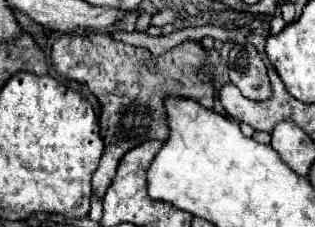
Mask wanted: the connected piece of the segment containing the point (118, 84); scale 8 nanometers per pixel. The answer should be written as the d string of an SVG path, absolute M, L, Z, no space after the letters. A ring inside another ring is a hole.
M90 33L90 35L62 35L52 43L52 63L54 69L68 79L82 81L100 101L100 135L104 139L104 153L98 169L92 175L92 193L104 199L110 187L120 159L146 141L150 133L152 139L168 139L168 117L164 101L166 97L190 97L202 107L212 107L214 87L212 81L198 69L208 65L206 51L200 43L184 41L182 45L166 51L156 61L156 73L146 71L142 61L152 59L148 49L134 47L116 41L110 33Z

